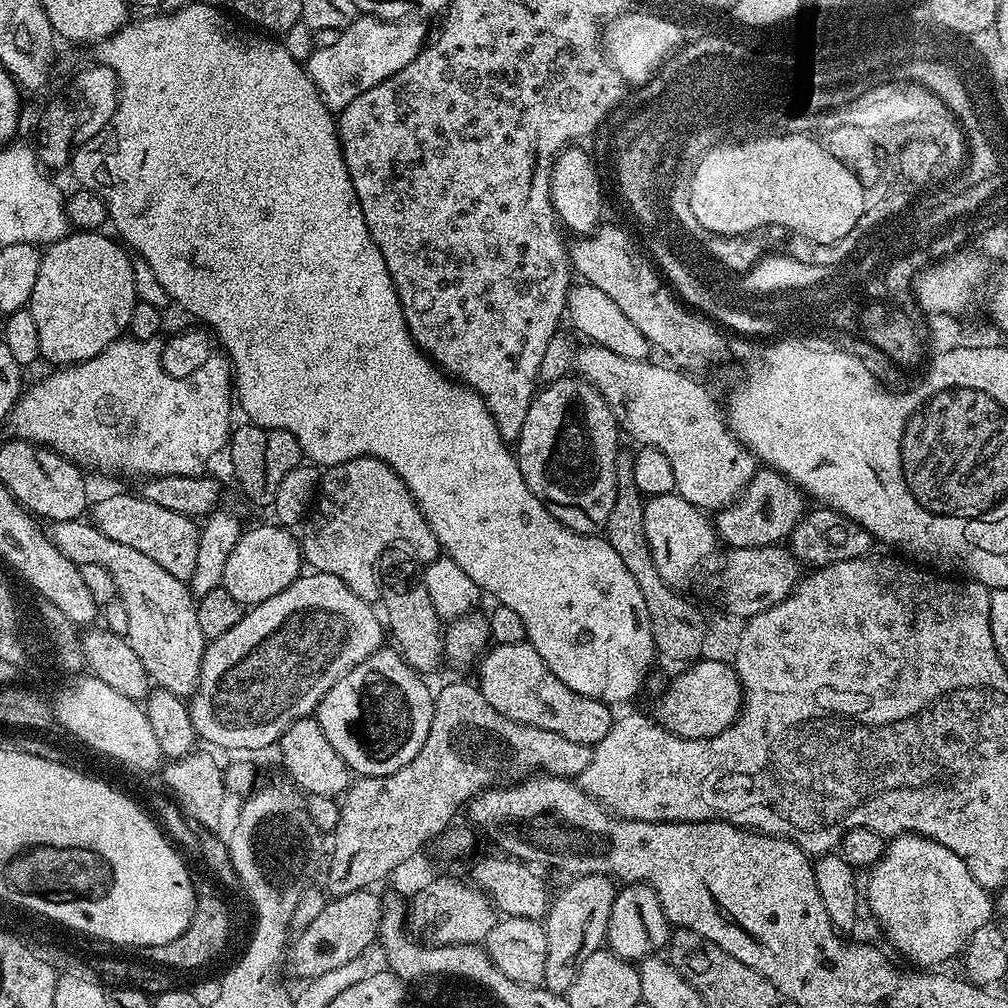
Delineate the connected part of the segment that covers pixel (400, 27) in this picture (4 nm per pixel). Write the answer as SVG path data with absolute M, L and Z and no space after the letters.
M357 15L349 28L343 29L334 46L322 46L313 51L306 62L306 71L322 102L333 114L344 111L358 94L386 82L402 66L410 66L417 54L424 49L426 35L419 19L380 20L376 16Z

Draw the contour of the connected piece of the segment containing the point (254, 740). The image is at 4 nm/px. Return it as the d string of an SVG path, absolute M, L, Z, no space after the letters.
M325 572L301 574L294 583L286 586L286 590L282 590L282 594L274 594L274 598L266 598L266 602L251 605L245 611L244 617L230 630L226 630L226 634L222 634L222 638L207 641L200 667L200 682L196 685L196 691L187 701L197 737L203 743L205 740L206 743L213 744L216 748L245 748L248 752L256 752L259 748L270 747L271 744L273 747L279 741L281 734L295 720L309 719L315 713L324 695L334 686L334 682L338 682L351 668L358 666L358 662L370 658L370 654L377 652L385 643L385 625L378 612L378 617L376 617L376 612L372 608L375 607L369 601L358 598L358 594L354 594L354 590L350 590L350 586L346 586L346 582L342 582L342 578L334 578L334 574L326 574Z

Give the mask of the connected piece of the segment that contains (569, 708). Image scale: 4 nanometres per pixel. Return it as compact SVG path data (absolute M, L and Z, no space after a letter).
M527 642L523 644L493 643L481 655L478 661L479 668L478 687L486 698L486 702L490 702L490 706L494 706L494 710L498 710L498 714L502 714L514 722L526 726L538 726L538 730L550 730L554 734L562 734L562 738L570 738L570 742L582 742L593 746L602 738L606 738L606 734L612 729L613 709L601 700L586 698L582 694L570 690L570 686L566 686L566 682L562 682L562 678L554 675L546 666L546 662L542 662L538 650L534 650L532 644Z

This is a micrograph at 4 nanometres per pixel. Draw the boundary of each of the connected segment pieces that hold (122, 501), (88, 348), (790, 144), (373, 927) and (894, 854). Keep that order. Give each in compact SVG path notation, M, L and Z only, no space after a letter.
M120 492L97 504L95 501L90 508L90 520L98 530L102 530L102 534L106 534L106 538L114 538L114 542L122 542L122 546L131 546L149 558L154 558L154 562L158 562L162 570L174 574L174 578L191 581L194 561L198 559L200 537L200 528L193 517L166 510L154 502L146 502L146 498L139 494L131 496L128 492Z
M76 230L43 249L38 278L34 278L34 290L32 297L28 299L27 309L34 314L34 323L38 325L41 357L45 361L48 359L52 366L86 362L102 354L106 346L110 346L128 332L130 314L134 314L134 306L138 303L132 269L133 257L111 235L108 237L103 236L104 234L100 230Z
M760 134L755 140L725 142L719 152L710 150L707 159L700 163L700 172L692 183L692 208L700 215L703 224L714 226L727 236L743 236L772 225L784 227L814 242L834 244L854 230L866 199L865 181L840 165L833 153L828 153L809 136Z
M359 888L345 896L329 899L322 914L306 926L291 941L286 952L286 964L296 976L304 976L305 981L313 980L318 974L326 974L337 966L343 966L354 958L364 956L367 948L377 943L380 934L380 920L384 917L382 900L375 896L375 891Z
M894 836L887 841L882 858L870 869L872 877L868 880L868 904L872 907L872 916L880 923L880 928L884 931L884 936L905 956L908 960L913 960L913 965L919 966L921 969L928 970L933 966L944 966L951 956L956 956L964 948L964 943L971 941L976 935L976 931L989 923L994 916L994 900L990 895L989 889L984 888L970 874L970 870L966 866L966 862L962 858L958 858L958 854L954 854L954 850L946 850L946 846L942 846L938 842L934 842L925 836Z

